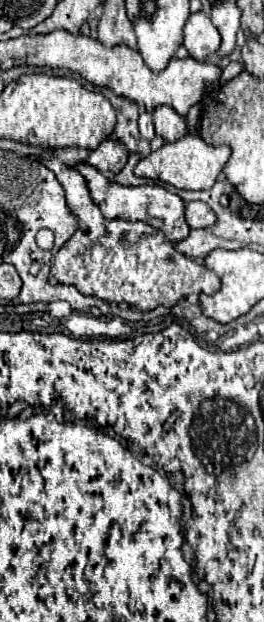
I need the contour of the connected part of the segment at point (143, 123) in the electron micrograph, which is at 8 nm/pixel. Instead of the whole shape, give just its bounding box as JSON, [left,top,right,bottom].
[138,110,154,140]

